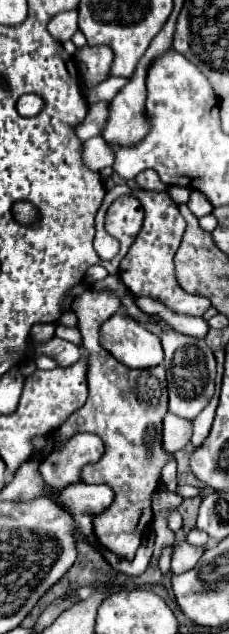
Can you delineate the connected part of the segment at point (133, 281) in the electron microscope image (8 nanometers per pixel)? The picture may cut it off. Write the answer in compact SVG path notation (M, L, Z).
M137 189L137 201L145 213L141 231L137 233L129 253L123 257L121 265L119 265L119 279L125 283L125 287L137 295L137 297L153 297L163 301L163 305L167 305L171 311L179 313L179 315L203 315L211 303L207 297L197 297L197 295L189 295L181 289L179 281L175 279L175 265L173 265L173 257L179 249L183 231L185 231L185 219L181 217L179 209L175 207L175 203L171 201L171 197L161 191L143 191Z

